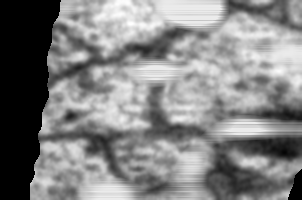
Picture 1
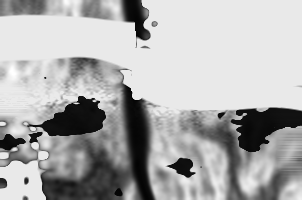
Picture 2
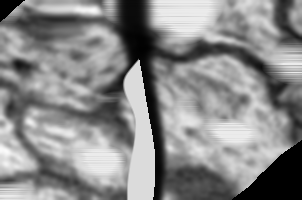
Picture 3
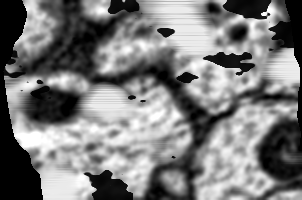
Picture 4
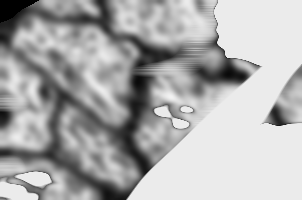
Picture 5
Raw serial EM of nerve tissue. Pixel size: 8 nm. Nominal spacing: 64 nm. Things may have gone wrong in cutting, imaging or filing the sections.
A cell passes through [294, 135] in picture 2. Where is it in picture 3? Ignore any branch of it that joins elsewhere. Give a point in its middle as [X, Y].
[236, 5]

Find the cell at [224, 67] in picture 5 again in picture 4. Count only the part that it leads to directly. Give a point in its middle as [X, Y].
[174, 183]

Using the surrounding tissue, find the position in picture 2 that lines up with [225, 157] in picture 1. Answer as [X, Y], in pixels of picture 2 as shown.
[126, 176]

